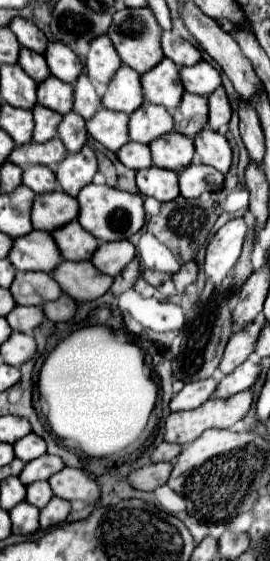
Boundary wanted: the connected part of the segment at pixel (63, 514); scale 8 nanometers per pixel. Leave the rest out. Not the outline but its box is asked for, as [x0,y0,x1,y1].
[41,497,71,529]

